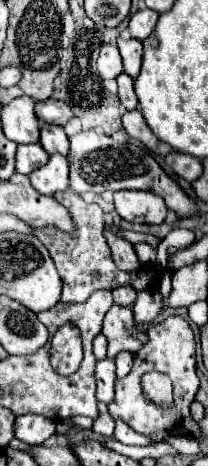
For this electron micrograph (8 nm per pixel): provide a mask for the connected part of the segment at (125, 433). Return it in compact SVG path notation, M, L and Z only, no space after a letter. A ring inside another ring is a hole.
M123 419L115 421L115 433L113 433L113 437L117 441L121 441L121 443L127 443L127 445L153 445L155 443L149 437L135 433Z

